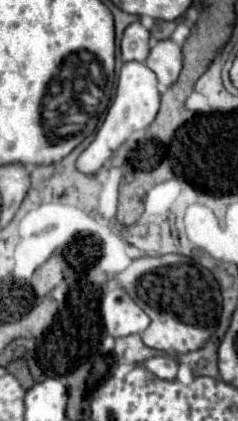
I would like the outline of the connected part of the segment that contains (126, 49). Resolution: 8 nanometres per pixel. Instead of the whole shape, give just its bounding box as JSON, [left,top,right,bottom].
[120,21,150,61]

